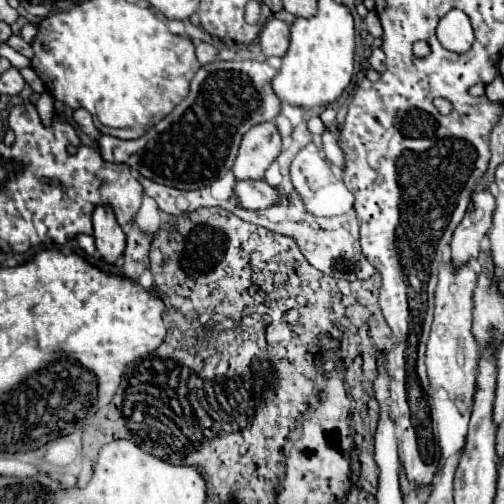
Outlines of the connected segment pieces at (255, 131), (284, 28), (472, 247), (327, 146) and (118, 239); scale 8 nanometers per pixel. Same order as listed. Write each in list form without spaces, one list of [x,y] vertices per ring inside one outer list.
[[[271,122],[253,126],[241,140],[233,164],[237,180],[263,180],[265,170],[281,152],[281,136]]]
[[[271,18],[261,30],[259,44],[261,44],[261,50],[267,58],[269,56],[279,56],[281,58],[289,48],[289,26],[281,20]]]
[[[467,212],[461,220],[453,240],[451,240],[451,252],[453,252],[453,264],[461,266],[471,256],[477,256],[481,250],[481,240],[487,234],[491,226],[491,216],[485,214],[483,218],[475,218],[473,212]]]
[[[329,126],[323,134],[323,152],[331,164],[335,164],[337,168],[343,168],[345,158],[343,158],[343,150],[337,144],[337,138],[339,138],[339,128]]]
[[[97,206],[93,212],[95,248],[105,264],[115,264],[125,250],[125,234],[109,206]]]

